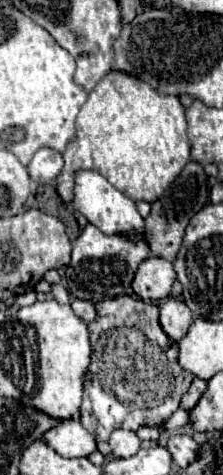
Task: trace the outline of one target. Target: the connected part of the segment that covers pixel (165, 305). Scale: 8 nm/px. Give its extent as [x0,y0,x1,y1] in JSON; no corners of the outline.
[160,297,192,341]

